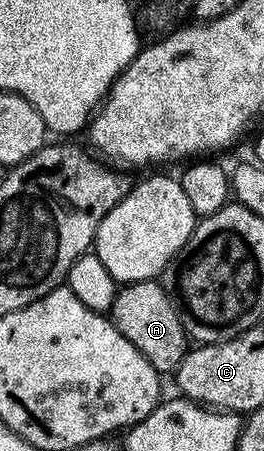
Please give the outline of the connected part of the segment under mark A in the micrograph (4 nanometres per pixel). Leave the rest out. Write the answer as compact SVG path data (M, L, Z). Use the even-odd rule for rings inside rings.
M157 279L122 284L111 310L113 325L121 332L123 339L135 343L137 350L147 359L147 363L151 363L151 367L155 367L159 375L173 375L191 348L191 337L181 317L182 310Z

